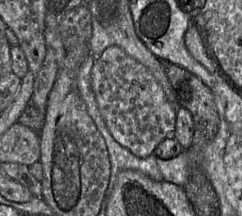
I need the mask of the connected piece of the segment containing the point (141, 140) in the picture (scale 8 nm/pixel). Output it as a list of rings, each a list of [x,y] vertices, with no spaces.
[[[116,44],[107,47],[94,61],[91,85],[110,133],[135,156],[146,158],[165,138],[173,137],[176,109],[149,70]]]

